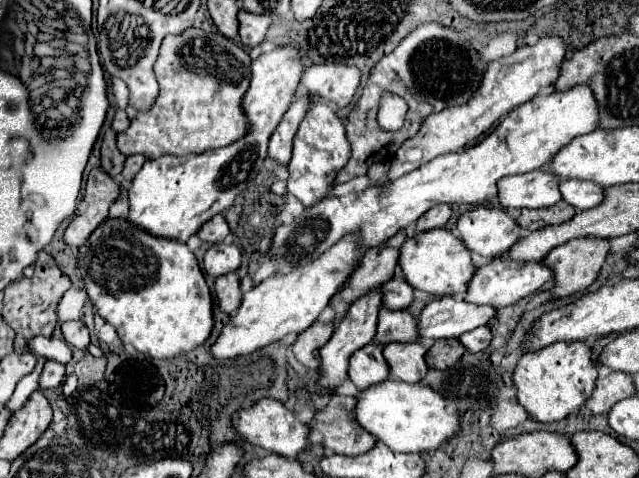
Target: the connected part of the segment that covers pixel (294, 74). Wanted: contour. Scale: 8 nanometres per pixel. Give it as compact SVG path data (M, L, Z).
M279 47L279 49L263 53L259 59L255 59L251 63L251 85L243 97L243 113L249 121L247 133L227 147L209 149L199 155L185 155L185 157L161 155L159 159L145 161L141 171L133 177L133 183L129 189L129 203L131 203L129 221L133 221L133 225L137 225L139 229L145 229L153 235L169 237L169 239L177 239L177 241L185 243L191 235L197 233L197 229L207 219L229 209L233 205L235 197L247 189L247 185L255 179L255 175L263 167L263 161L267 157L267 141L269 141L273 129L277 127L277 121L281 121L285 109L289 107L289 103L295 95L295 89L297 89L299 77L301 77L301 69L303 69L301 55L293 47Z

